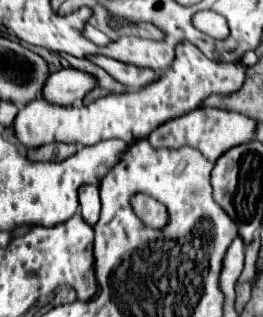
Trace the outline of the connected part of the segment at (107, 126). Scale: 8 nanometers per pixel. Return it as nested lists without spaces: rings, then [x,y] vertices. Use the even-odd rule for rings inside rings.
[[[182,42],[176,46],[176,58],[172,66],[166,68],[156,82],[138,92],[110,94],[94,100],[90,106],[60,106],[50,104],[44,98],[28,102],[16,116],[16,137],[23,149],[53,142],[91,146],[112,138],[122,139],[126,143],[136,142],[147,138],[152,130],[156,130],[156,126],[198,108],[202,98],[208,94],[228,94],[238,90],[244,82],[244,72],[246,68],[242,68],[238,62],[212,62],[196,46]],[[180,96],[198,96],[198,100],[194,100],[196,104],[182,104],[182,100],[178,100]]]

